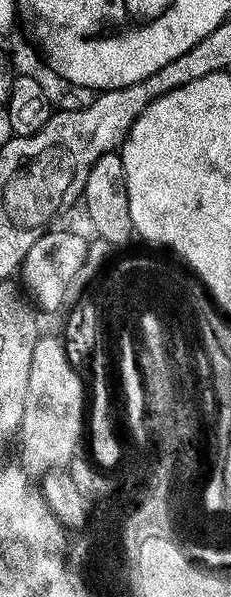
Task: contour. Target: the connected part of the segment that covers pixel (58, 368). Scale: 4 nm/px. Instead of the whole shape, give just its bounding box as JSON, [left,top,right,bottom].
[19,333,87,468]

